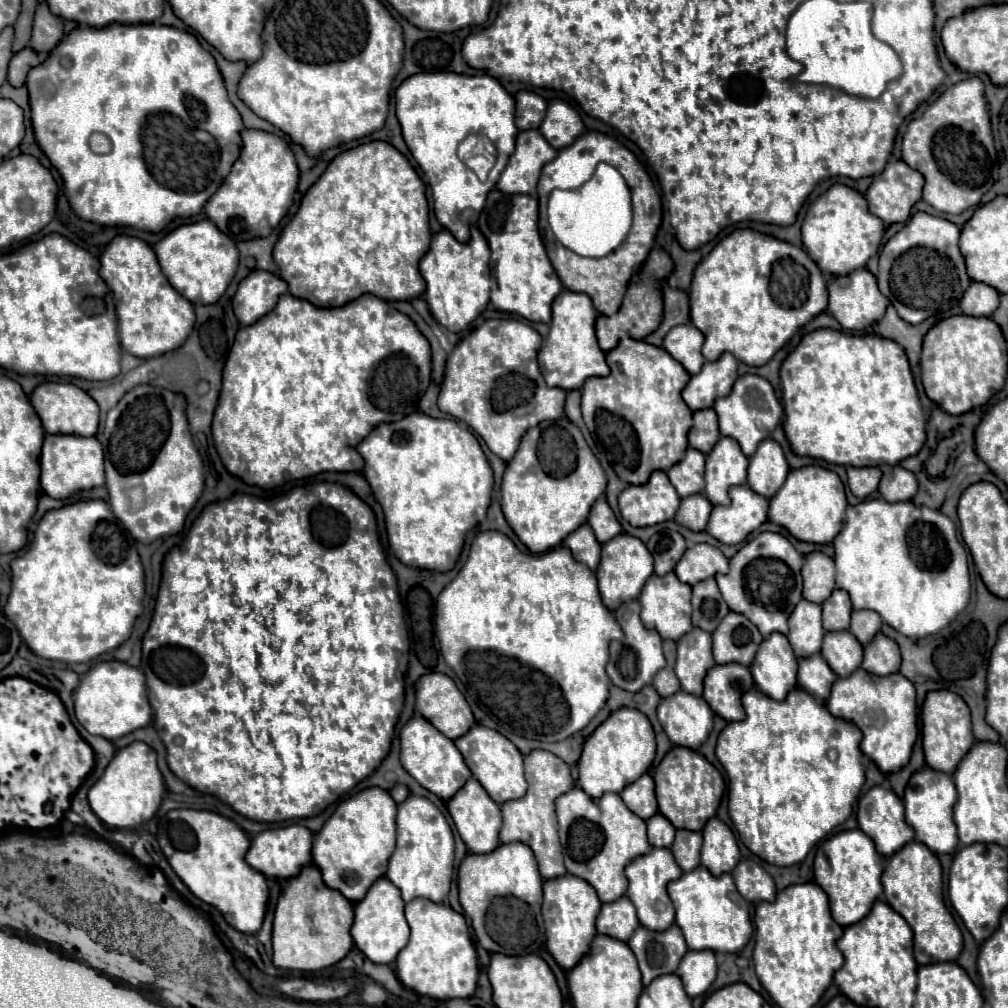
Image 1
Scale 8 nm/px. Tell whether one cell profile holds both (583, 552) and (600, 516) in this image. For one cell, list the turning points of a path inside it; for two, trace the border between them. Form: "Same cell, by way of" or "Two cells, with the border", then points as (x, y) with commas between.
Two cells, with the border (587, 522), (591, 526), (591, 529), (593, 529), (597, 541), (599, 541), (599, 543), (602, 544)

